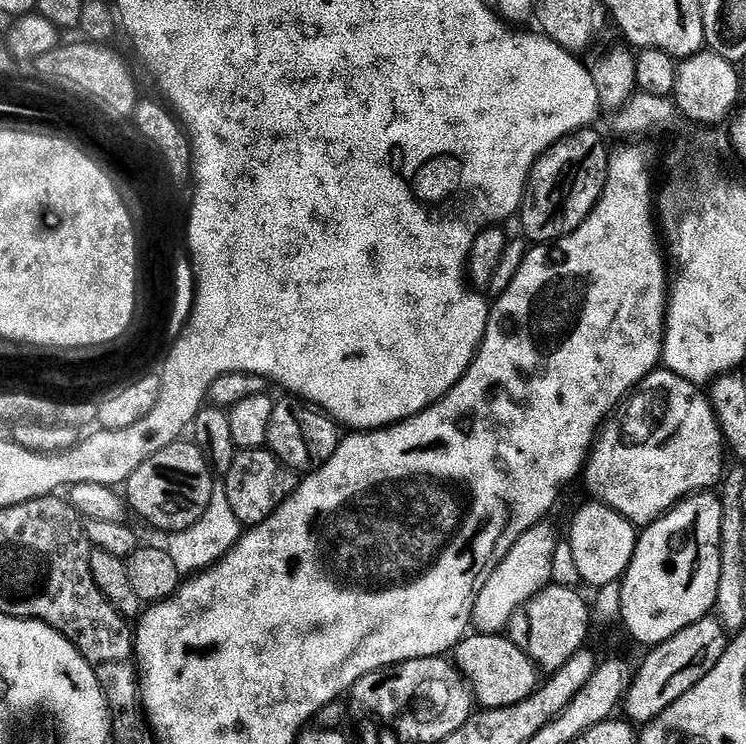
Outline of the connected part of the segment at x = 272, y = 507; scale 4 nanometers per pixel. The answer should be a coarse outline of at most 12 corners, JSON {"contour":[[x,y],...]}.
{"contour":[[267,447],[237,451],[222,479],[244,526],[273,516],[297,473]]}

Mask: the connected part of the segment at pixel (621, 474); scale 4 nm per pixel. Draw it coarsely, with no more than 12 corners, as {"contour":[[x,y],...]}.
{"contour":[[667,370],[609,415],[589,497],[647,526],[725,475],[712,402]]}

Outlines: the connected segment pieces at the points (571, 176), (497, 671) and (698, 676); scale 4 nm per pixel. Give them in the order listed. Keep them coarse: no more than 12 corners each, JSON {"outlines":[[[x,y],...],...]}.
{"outlines":[[[571,132],[528,174],[518,221],[533,245],[600,202],[608,144]],[[504,634],[465,636],[454,663],[484,710],[530,698],[542,680]],[[715,618],[655,645],[635,669],[622,712],[647,726],[722,658]]]}

